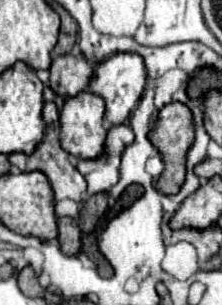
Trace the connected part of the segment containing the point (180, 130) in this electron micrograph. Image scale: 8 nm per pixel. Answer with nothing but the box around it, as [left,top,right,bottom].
[150,102,194,194]

